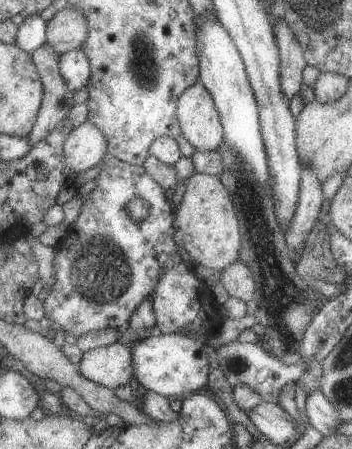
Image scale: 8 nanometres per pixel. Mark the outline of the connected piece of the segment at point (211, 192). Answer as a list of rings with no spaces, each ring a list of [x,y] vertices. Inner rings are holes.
[[[196,172],[185,181],[181,202],[174,210],[175,244],[192,258],[193,265],[222,269],[237,259],[241,235],[233,203],[218,176]]]

